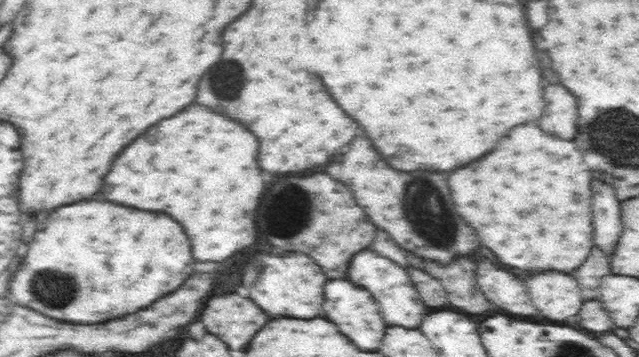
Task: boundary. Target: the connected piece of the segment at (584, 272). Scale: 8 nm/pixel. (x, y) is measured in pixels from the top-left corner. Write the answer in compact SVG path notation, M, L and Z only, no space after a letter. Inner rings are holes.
M594 246L581 268L573 270L570 276L578 282L585 299L597 299L601 278L611 274L614 272L610 265L610 257Z

